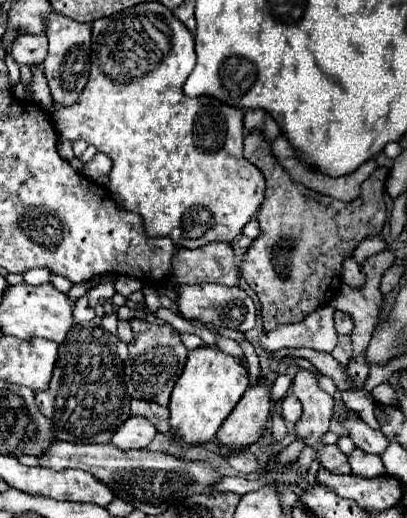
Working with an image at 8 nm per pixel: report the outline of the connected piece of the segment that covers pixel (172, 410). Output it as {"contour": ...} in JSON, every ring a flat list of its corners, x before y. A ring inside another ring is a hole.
{"contour":[[197,348,189,352,185,370,177,380,169,400,169,428,179,444,197,446,215,440,223,420,231,414,249,386,247,368,239,358,233,358,219,348]]}

